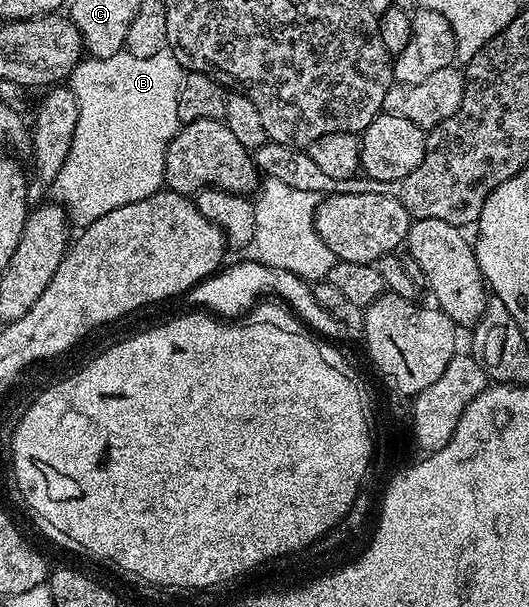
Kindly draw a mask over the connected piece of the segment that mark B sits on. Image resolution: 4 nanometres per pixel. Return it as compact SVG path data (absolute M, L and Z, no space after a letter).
M169 48L147 58L125 52L107 58L87 57L70 73L68 90L75 96L79 116L71 136L67 159L52 183L52 198L66 211L75 227L91 226L100 220L100 216L108 216L108 212L124 208L124 204L144 200L163 189L168 144L180 129L176 112L176 88L180 88L183 73L182 65L176 56L172 56Z

